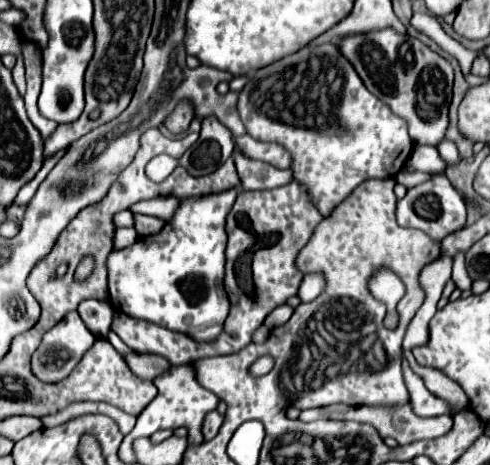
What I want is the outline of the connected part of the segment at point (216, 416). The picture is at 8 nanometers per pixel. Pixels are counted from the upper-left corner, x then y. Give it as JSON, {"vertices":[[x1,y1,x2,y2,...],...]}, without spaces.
{"vertices":[[217,410,209,412,205,422,203,422,203,436,205,436,205,440,213,440,217,436,221,424,223,424,223,416]]}

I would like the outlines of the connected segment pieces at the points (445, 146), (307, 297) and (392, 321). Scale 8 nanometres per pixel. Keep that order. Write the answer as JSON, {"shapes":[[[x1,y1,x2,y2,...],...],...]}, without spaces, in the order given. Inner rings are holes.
{"shapes":[[[441,140,439,146,437,146,439,154,443,156,443,160,447,160,447,164,455,164,459,160,459,152,457,152,457,146,451,142,451,140]],[[307,274,299,286,299,298,301,302,315,300,325,290,325,278,323,274]],[[379,270,371,278,371,284,369,286,371,286,371,294,377,300,383,300,389,309,389,317,386,317,386,323,384,323,385,327,394,329,397,326,399,318,396,311,397,302,405,294,405,288,403,288,401,280,391,270]]]}

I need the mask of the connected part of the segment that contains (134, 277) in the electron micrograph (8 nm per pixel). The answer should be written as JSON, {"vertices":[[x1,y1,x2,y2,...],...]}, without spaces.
{"vertices":[[237,188,221,194,185,198,161,232,139,238,133,246,113,250,109,268,109,304,133,318,175,328,195,342,213,342,223,332,229,316,229,298,223,288,225,266,225,216,231,210]]}

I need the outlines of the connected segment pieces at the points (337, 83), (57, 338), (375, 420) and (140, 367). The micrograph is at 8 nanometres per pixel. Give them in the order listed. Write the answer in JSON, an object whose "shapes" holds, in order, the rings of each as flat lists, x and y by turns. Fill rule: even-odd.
{"shapes":[[[335,44,301,48,299,52,257,70,241,90,237,108,249,136,261,142,277,142,291,152,293,176,307,186,311,200,319,206,323,216,329,216,333,208,341,204,361,182,369,178,397,176,413,150,407,120,393,114,387,104,363,86,361,78]],[[71,312,59,324,55,324,47,336,43,336,41,348,33,358,33,370,41,372,39,376,43,382,63,380,71,374,93,342,95,336,87,330,79,314]],[[410,403,397,406,397,408,393,408,393,410,389,410,389,408,369,408,369,406,357,406,357,408,355,408,355,406,347,406,347,404,333,404,333,406,325,406,325,408,317,408,317,410,303,410,303,412,301,412,301,420,303,420,303,422,313,422,313,420,321,420,321,418,331,418,331,420,353,420,353,422,371,424,371,426,381,434,381,438,391,436,391,438,395,438,399,444,411,444,411,442,417,440,439,438,443,436,443,434,447,434,447,432,451,430,451,426,453,426,453,418,447,415,432,417,435,418,435,420,419,420,419,416,415,416]],[[131,354,127,358,129,368,135,376,145,378,145,380,153,380,155,376,159,376,161,372,165,372,171,364,165,358,159,356,139,356,139,354]]]}

